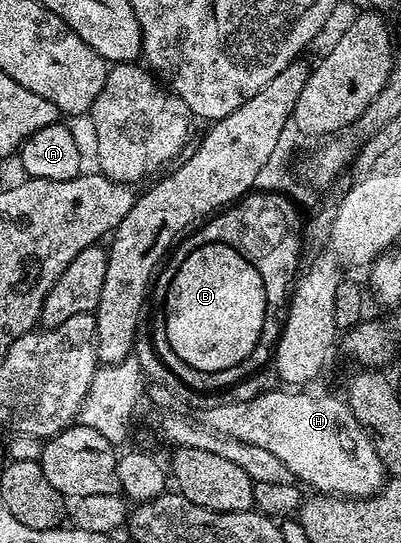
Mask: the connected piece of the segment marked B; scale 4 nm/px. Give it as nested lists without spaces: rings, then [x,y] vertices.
[[[206,247],[206,251],[198,251],[186,267],[182,267],[182,275],[174,282],[174,291],[170,291],[170,335],[168,341],[182,363],[192,365],[192,369],[201,371],[223,371],[242,366],[244,357],[256,349],[258,327],[262,327],[262,283],[258,283],[258,275],[234,255],[234,251],[226,251],[226,247]]]

